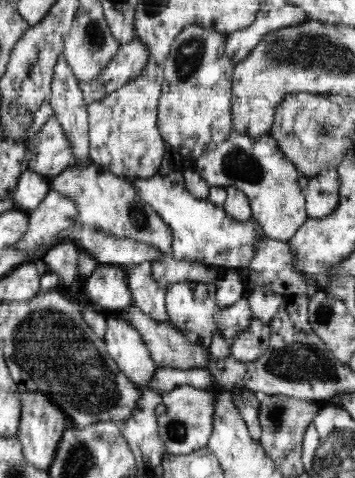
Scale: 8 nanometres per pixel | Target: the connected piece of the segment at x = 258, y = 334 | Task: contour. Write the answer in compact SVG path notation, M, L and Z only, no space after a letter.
M253 316L249 326L232 338L231 355L241 362L251 362L261 358L269 348L270 328L262 320Z

